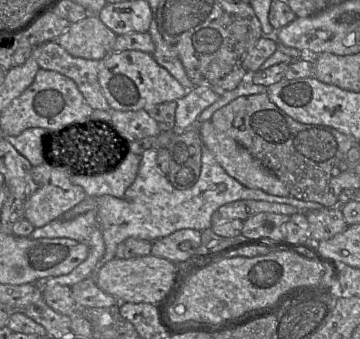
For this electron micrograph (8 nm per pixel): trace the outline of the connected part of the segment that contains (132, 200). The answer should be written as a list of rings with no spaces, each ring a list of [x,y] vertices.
[[[201,141],[201,172],[197,182],[190,188],[177,189],[167,179],[157,165],[157,150],[149,148],[145,150],[140,156],[141,161],[138,168],[137,176],[134,182],[127,188],[123,198],[117,198],[111,195],[101,195],[94,197],[97,199],[97,210],[90,210],[84,214],[77,216],[72,220],[56,219],[48,224],[37,227],[33,230],[30,237],[32,239],[39,238],[71,238],[76,241],[82,242],[89,247],[89,254],[85,261],[73,269],[66,275],[51,277],[44,282],[38,282],[45,285],[66,285],[69,287],[74,286],[78,282],[91,277],[92,273],[99,270],[105,263],[115,258],[115,251],[117,246],[127,238],[145,239],[151,242],[170,235],[171,233],[180,229],[195,229],[203,231],[212,226],[212,215],[222,205],[236,201],[236,200],[264,200],[269,202],[278,202],[289,204],[297,208],[299,211],[310,211],[321,209],[324,206],[320,203],[313,201],[304,201],[297,199],[291,195],[277,196],[268,194],[257,188],[248,188],[241,184],[239,181],[231,177],[223,167],[217,162],[210,150]]]

